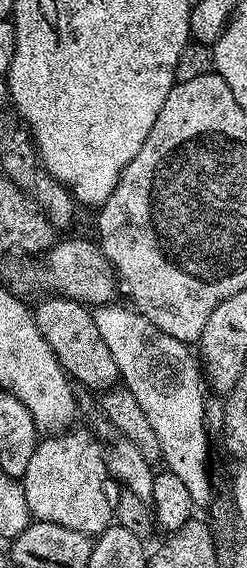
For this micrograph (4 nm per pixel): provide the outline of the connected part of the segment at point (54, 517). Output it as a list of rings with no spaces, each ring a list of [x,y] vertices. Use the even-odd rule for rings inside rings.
[[[69,429],[59,435],[41,438],[34,449],[34,457],[30,457],[30,465],[26,465],[22,482],[28,507],[37,520],[66,525],[66,529],[78,529],[78,533],[95,537],[114,523],[114,495],[108,492],[108,461],[105,448],[100,448],[99,441],[90,432],[76,430]]]

